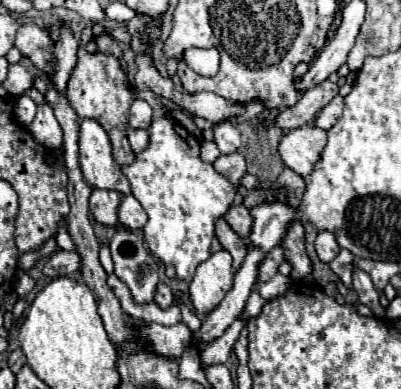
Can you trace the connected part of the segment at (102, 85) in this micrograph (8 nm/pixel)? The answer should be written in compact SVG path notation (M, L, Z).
M81 47L75 73L71 75L71 81L67 85L67 99L79 119L95 119L107 131L113 145L113 159L117 165L133 161L135 153L127 141L127 113L133 101L133 91L129 91L127 75L121 71L121 65L115 57L103 53L87 53Z

